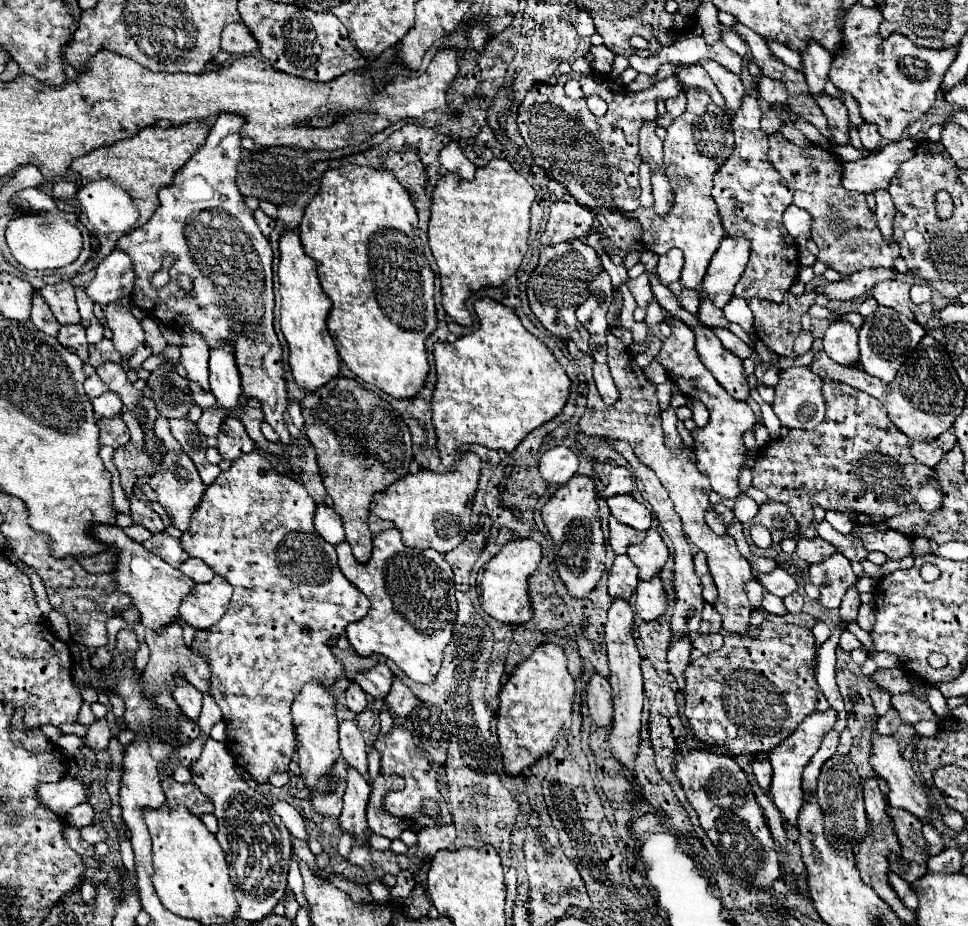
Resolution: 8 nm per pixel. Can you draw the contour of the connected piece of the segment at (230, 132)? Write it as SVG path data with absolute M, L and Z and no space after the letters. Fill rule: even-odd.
M222 112L216 124L210 130L208 142L196 152L186 166L182 166L170 188L162 188L160 192L160 208L154 212L152 220L144 226L130 230L118 240L118 248L128 252L134 260L136 284L132 292L132 300L144 310L148 316L158 312L158 320L162 324L170 324L172 328L180 330L182 326L190 326L198 330L210 348L232 344L236 350L236 362L242 376L242 392L244 396L256 396L262 402L264 422L268 422L280 440L286 444L286 458L290 458L290 434L284 424L284 410L288 406L286 396L286 380L282 370L282 346L274 332L274 294L272 294L272 248L266 236L260 232L254 212L244 204L244 196L238 192L236 186L236 166L242 160L242 146L240 146L240 128L244 126L244 118L240 114ZM164 254L176 254L176 264L172 266L172 282L164 288L154 288L150 284L154 272L162 266ZM178 274L190 274L194 280L194 296L184 294L178 284Z

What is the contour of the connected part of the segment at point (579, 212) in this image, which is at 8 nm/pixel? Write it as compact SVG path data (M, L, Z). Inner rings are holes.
M550 180L550 216L546 222L546 230L540 236L540 242L560 244L574 238L586 238L592 230L592 212L580 206L568 190L558 184L556 180Z

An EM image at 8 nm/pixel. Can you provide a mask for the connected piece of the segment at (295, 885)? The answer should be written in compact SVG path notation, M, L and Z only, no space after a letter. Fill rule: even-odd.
M292 860L292 864L290 864L288 888L294 892L294 896L296 896L296 902L298 902L300 906L304 906L306 910L310 910L310 908L308 908L308 900L306 900L306 896L304 896L304 890L302 890L302 876L300 876L300 872L298 872L298 862L296 862L296 860Z

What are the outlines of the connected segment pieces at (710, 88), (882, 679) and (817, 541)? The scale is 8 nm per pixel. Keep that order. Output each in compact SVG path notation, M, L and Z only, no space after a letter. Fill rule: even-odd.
M692 64L692 66L686 66L686 68L682 68L680 72L676 72L676 78L678 78L678 82L680 82L680 84L684 84L686 88L694 86L694 88L706 90L706 92L710 94L713 102L720 108L722 108L725 113L730 115L730 112L725 106L724 98L722 97L716 86L712 84L710 76L702 74L702 70L698 70L698 66L696 66L696 64Z
M892 668L892 670L878 670L874 676L872 676L872 680L880 686L880 688L884 688L884 690L888 690L888 692L892 692L892 694L904 694L904 692L912 692L912 684L908 686L908 678L906 678L906 672L902 670L902 668Z
M800 534L794 536L798 548L796 548L796 556L806 562L808 566L812 564L818 564L818 562L824 562L824 558L832 556L836 550L836 546L832 546L830 542L822 540L822 538L814 538L814 540L808 540L808 538L802 538Z

